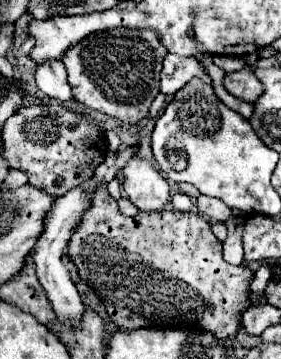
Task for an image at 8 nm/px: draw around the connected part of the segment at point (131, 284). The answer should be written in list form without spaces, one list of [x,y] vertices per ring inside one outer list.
[[[107,184],[91,194],[91,208],[83,214],[83,220],[75,228],[69,244],[67,256],[75,264],[79,276],[95,290],[107,308],[109,318],[121,330],[137,328],[183,328],[197,326],[211,332],[217,340],[229,342],[237,336],[241,328],[243,310],[251,306],[251,282],[255,272],[241,264],[231,266],[223,260],[221,242],[213,236],[211,224],[195,212],[157,212],[157,214],[137,214],[123,216],[117,210],[117,202],[107,192]]]

